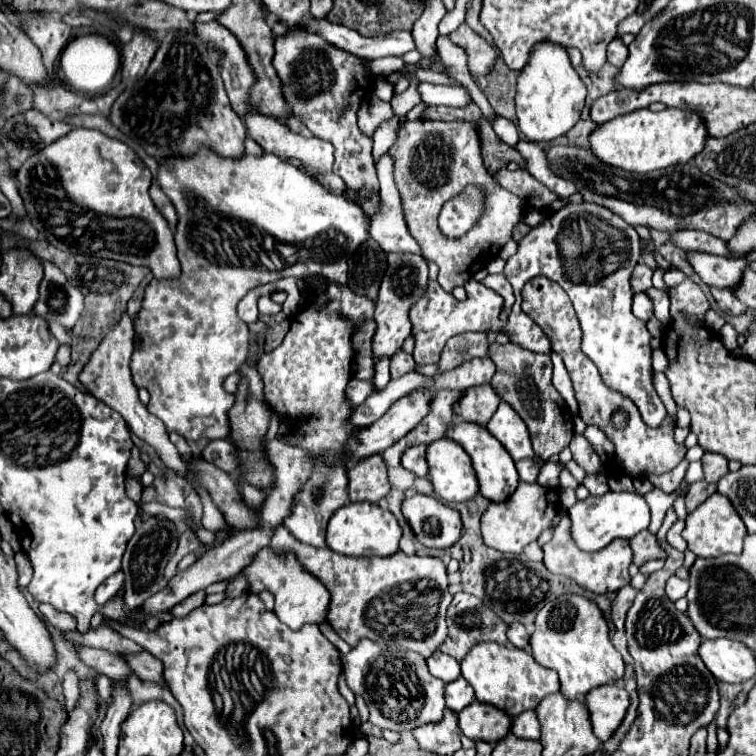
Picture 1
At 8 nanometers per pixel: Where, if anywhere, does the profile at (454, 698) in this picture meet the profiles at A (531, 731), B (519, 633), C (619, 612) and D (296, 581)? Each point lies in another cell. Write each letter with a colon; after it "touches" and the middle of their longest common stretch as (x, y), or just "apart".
A: apart
B: apart
C: apart
D: apart

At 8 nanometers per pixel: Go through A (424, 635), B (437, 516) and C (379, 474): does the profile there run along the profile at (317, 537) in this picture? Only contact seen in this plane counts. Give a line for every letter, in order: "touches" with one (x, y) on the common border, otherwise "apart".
A: touches (302, 542)
B: apart
C: touches (347, 484)

